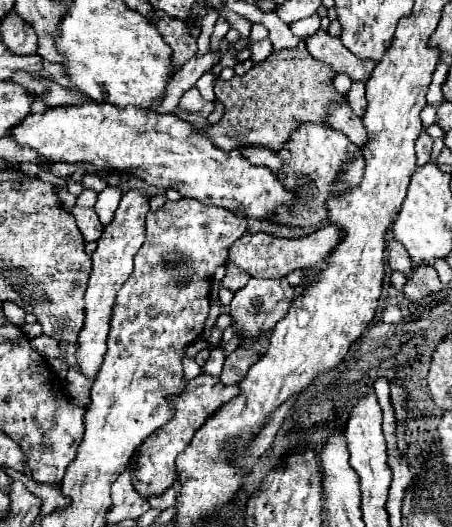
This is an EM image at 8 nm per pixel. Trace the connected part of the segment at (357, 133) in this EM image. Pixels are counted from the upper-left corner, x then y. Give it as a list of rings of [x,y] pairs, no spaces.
[[[347,101],[337,105],[337,109],[331,109],[327,119],[329,119],[329,125],[333,129],[337,129],[343,135],[347,135],[347,139],[351,143],[355,143],[357,147],[359,145],[367,145],[367,131],[363,129],[363,121],[351,111]]]

